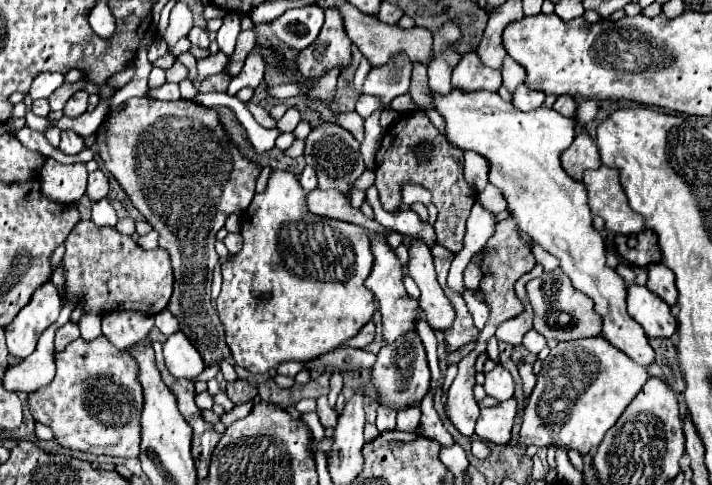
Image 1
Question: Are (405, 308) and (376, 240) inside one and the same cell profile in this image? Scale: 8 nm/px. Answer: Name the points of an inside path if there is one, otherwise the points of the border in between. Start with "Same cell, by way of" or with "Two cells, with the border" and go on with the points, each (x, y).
Same cell, by way of (394, 311)

